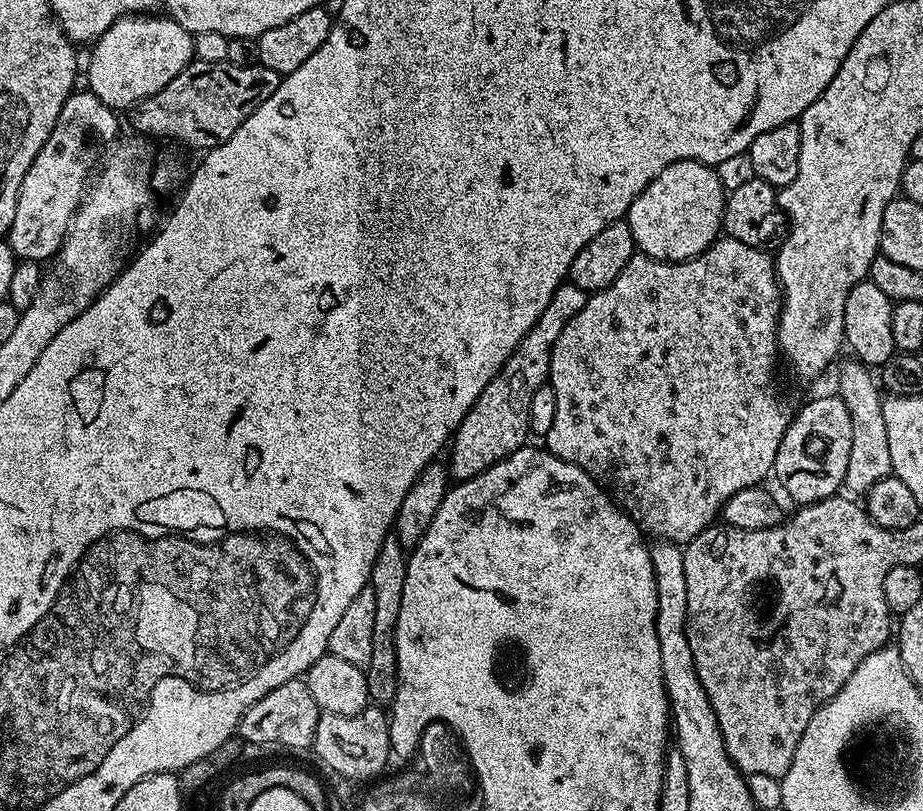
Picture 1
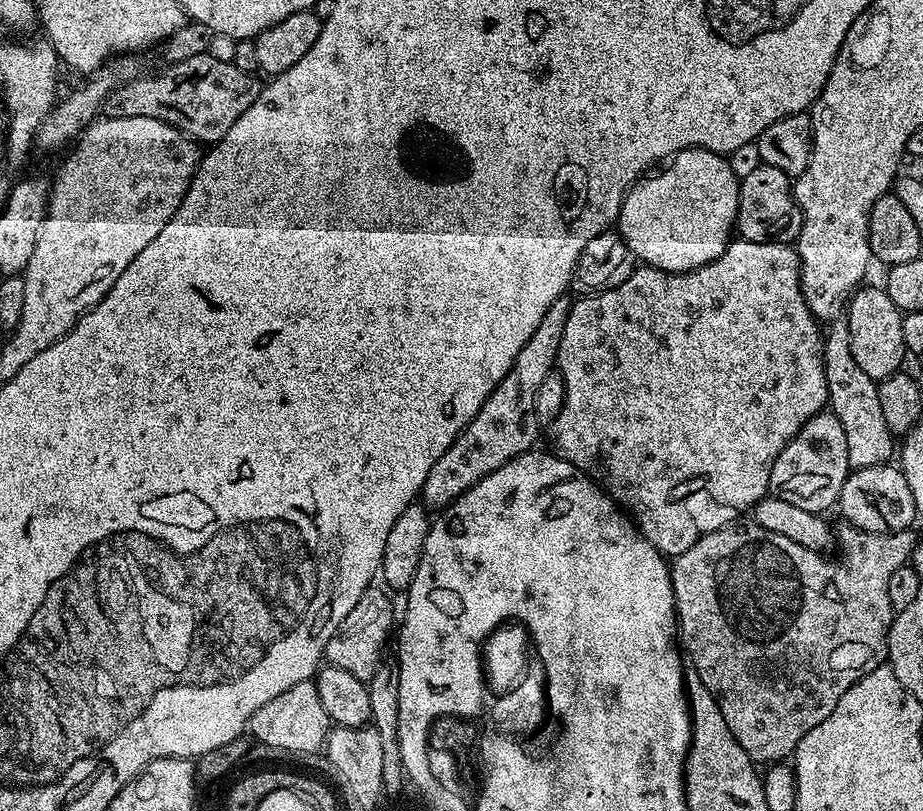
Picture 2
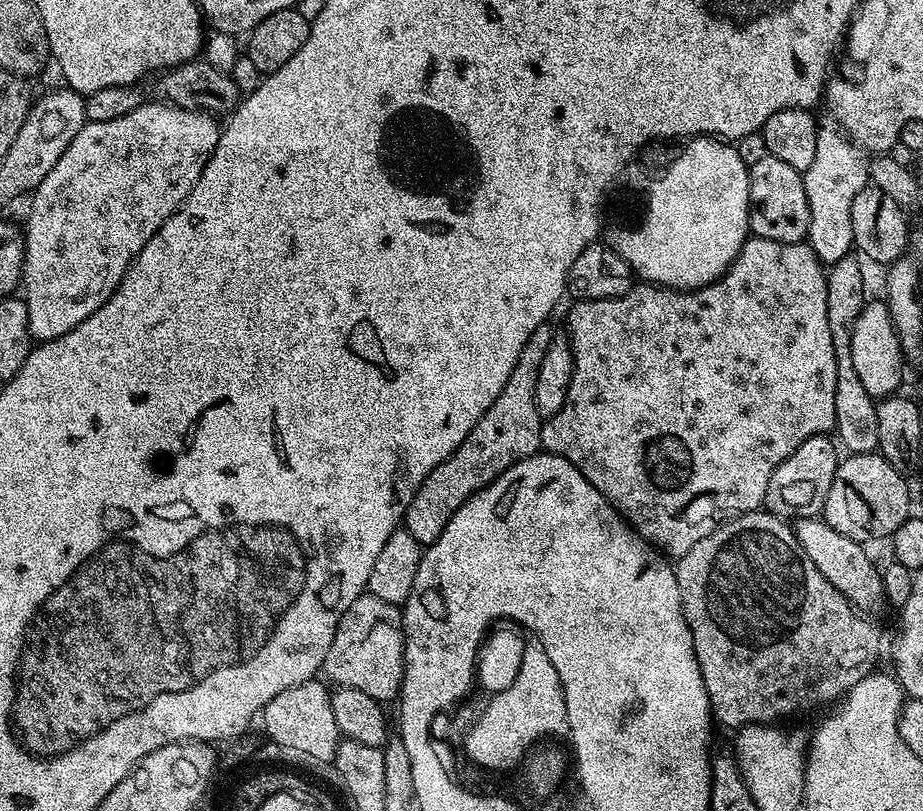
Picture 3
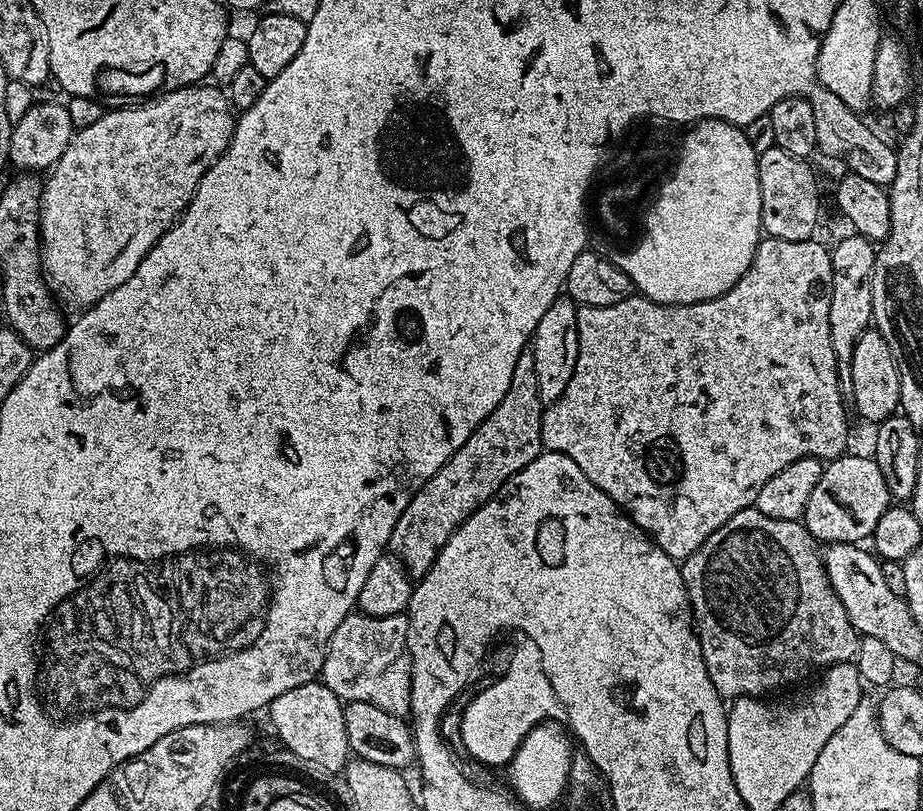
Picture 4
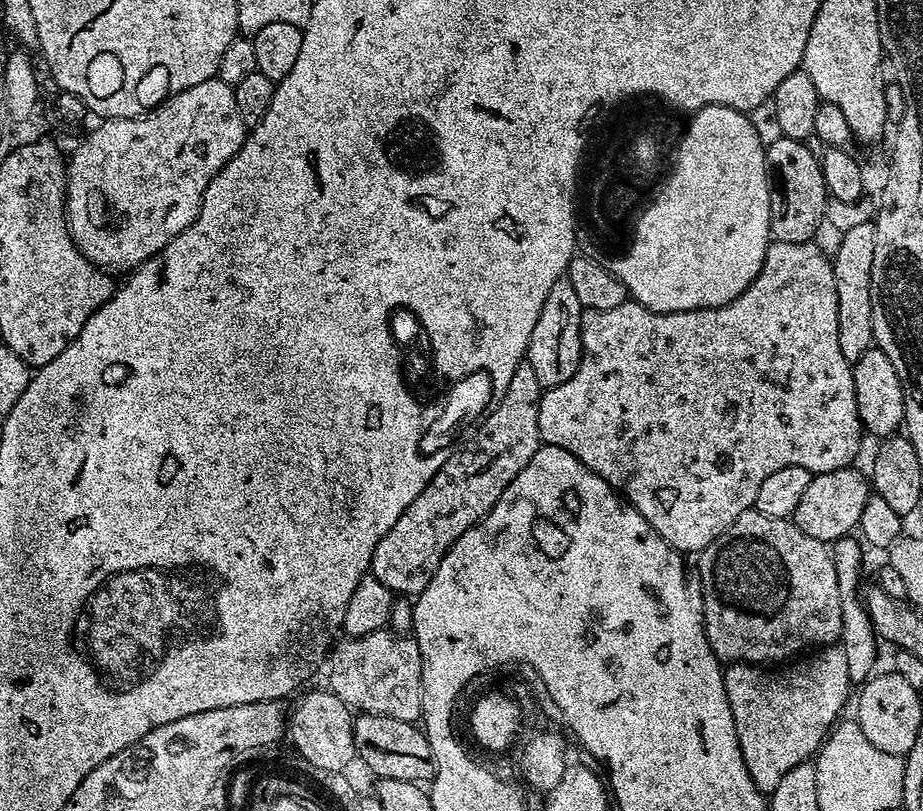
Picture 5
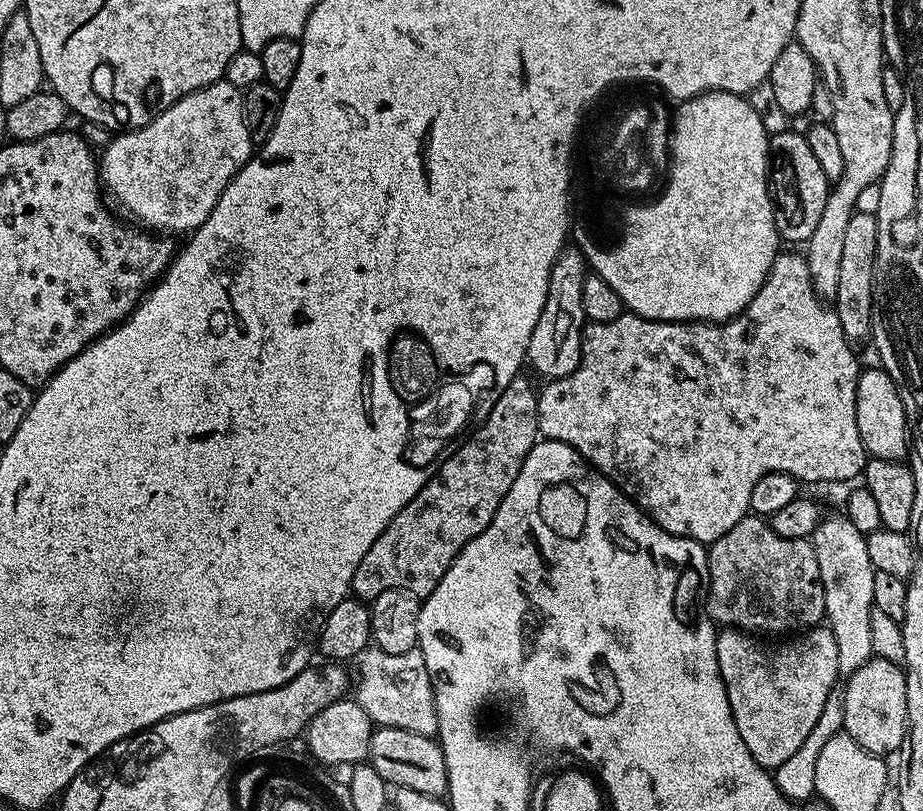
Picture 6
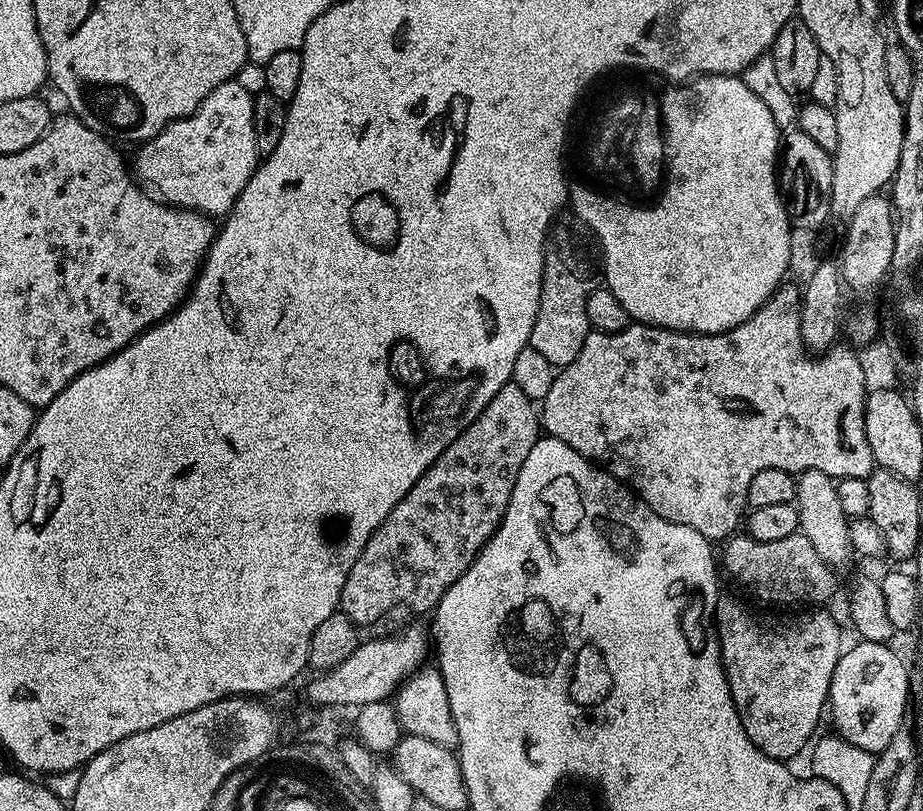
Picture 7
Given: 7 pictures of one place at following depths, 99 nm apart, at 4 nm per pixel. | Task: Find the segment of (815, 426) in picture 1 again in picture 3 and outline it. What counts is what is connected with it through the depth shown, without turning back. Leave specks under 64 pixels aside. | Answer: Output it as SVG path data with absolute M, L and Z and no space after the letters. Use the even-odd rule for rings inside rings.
M828 434L806 438L806 442L802 442L802 446L798 446L798 450L794 450L794 454L790 454L790 458L786 458L786 462L782 462L774 474L770 474L764 499L767 511L781 518L819 517L823 513L826 494L830 494L830 482L834 482L838 463L837 445L834 440L832 445L831 439L833 437Z

